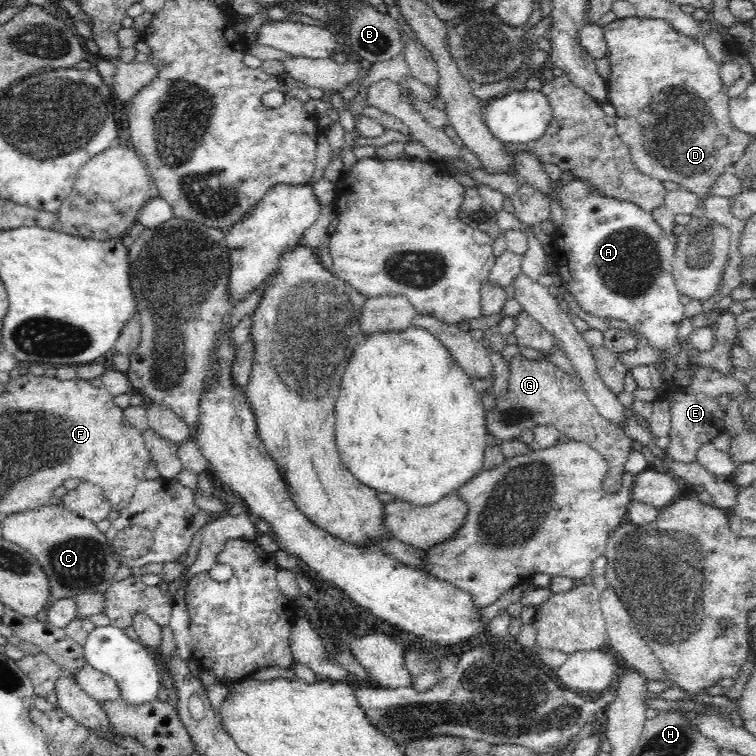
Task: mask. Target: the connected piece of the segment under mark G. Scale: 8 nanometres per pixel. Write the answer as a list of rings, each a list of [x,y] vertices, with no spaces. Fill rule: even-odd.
[[[520,353],[509,363],[508,386],[497,396],[496,406],[485,412],[488,433],[502,442],[519,438],[522,431],[534,429],[536,426],[554,426],[561,434],[567,435],[570,441],[584,442],[597,450],[609,466],[603,487],[609,493],[618,490],[626,459],[632,451],[633,440],[626,435],[625,430],[599,414],[578,377],[562,372],[545,359],[527,360]]]

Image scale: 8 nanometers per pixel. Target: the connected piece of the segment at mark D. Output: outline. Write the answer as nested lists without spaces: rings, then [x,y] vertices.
[[[638,15],[633,17],[626,17],[623,19],[616,19],[613,22],[602,27],[604,33],[604,40],[607,42],[607,55],[605,56],[610,61],[611,71],[607,76],[608,82],[608,103],[612,104],[616,109],[615,127],[620,138],[630,149],[631,159],[636,168],[644,174],[655,178],[656,180],[666,182],[671,180],[677,182],[679,188],[692,191],[696,197],[706,200],[709,196],[709,190],[713,182],[722,173],[731,169],[732,165],[742,156],[744,150],[754,137],[738,130],[734,126],[729,115],[729,100],[728,86],[720,79],[721,65],[716,63],[706,51],[701,40],[692,39],[692,37],[680,34],[674,30],[668,21],[653,18],[640,18]]]

